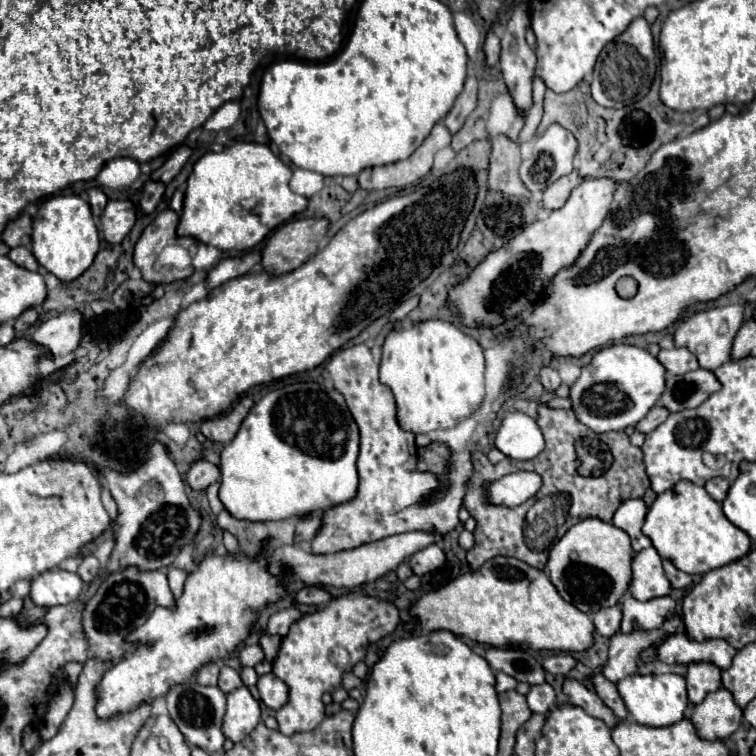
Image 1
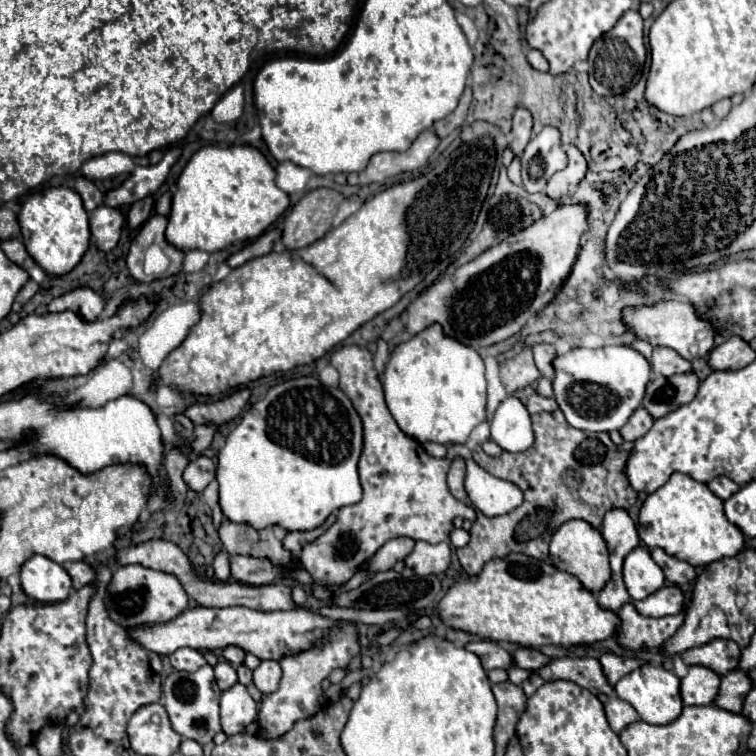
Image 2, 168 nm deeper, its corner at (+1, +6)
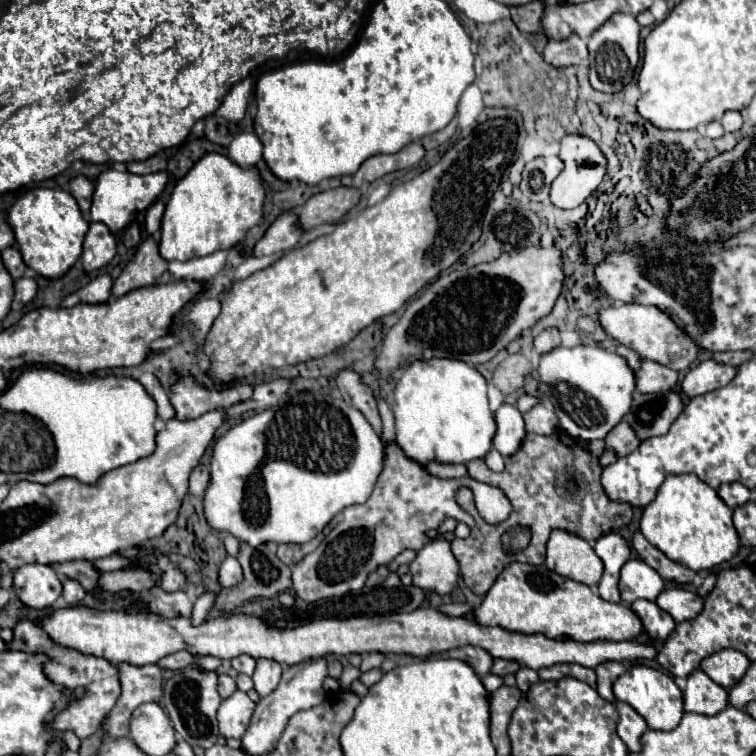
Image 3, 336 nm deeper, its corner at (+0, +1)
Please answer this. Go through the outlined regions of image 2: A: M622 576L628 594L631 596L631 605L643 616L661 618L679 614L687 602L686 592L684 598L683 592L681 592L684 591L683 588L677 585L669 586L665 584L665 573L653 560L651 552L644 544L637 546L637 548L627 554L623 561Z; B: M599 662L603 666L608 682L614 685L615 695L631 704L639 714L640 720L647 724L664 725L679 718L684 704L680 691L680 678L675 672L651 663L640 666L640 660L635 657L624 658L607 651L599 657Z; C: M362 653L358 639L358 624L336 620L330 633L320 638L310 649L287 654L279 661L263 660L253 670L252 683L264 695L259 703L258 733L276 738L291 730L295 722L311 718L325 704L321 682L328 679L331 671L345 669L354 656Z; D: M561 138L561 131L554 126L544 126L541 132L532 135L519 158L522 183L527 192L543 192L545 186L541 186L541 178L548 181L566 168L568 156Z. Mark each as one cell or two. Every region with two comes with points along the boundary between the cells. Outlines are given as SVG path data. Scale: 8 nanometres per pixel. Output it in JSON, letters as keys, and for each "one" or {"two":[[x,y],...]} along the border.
{"A":{"two":[[665,585],[642,599],[631,599]]},"B":{"two":[[640,666],[623,675],[614,685]]},"C":{"two":[[278,661],[277,663],[281,670],[278,687],[270,694],[264,696]]},"D":"one"}

